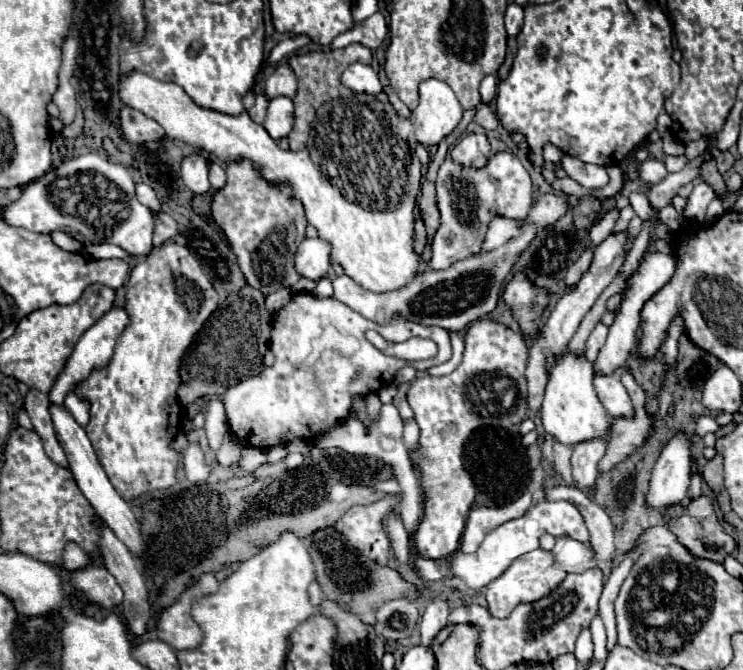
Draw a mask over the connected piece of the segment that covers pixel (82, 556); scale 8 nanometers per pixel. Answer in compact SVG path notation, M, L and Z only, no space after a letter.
M74 542L66 544L66 548L64 548L64 562L62 562L64 570L74 572L74 570L80 570L80 568L86 568L88 562L90 562L90 558L86 556L86 552L82 552L82 548L78 544L74 544Z

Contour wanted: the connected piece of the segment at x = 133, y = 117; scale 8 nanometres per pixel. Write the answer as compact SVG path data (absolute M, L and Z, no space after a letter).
M124 106L122 112L118 112L118 120L120 120L120 138L124 142L132 142L132 144L142 144L142 142L160 142L162 138L166 138L164 128L146 118L142 112Z

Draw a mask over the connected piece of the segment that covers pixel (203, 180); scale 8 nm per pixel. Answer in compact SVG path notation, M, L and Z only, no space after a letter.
M192 152L182 160L182 180L194 194L204 194L210 190L206 158L200 152Z

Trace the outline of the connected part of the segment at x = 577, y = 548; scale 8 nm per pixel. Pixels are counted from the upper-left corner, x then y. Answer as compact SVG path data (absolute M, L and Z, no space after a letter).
M568 536L558 538L552 552L554 552L554 558L558 560L558 568L562 568L564 572L576 574L596 566L594 550L588 544L582 544Z

